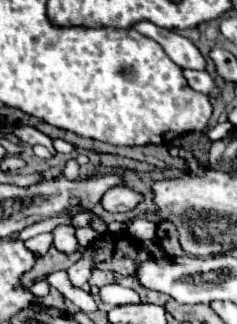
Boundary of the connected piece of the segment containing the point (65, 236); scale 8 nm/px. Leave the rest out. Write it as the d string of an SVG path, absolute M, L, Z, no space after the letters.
M55 227L53 229L53 245L61 253L75 253L75 251L81 249L79 243L77 243L73 227Z

